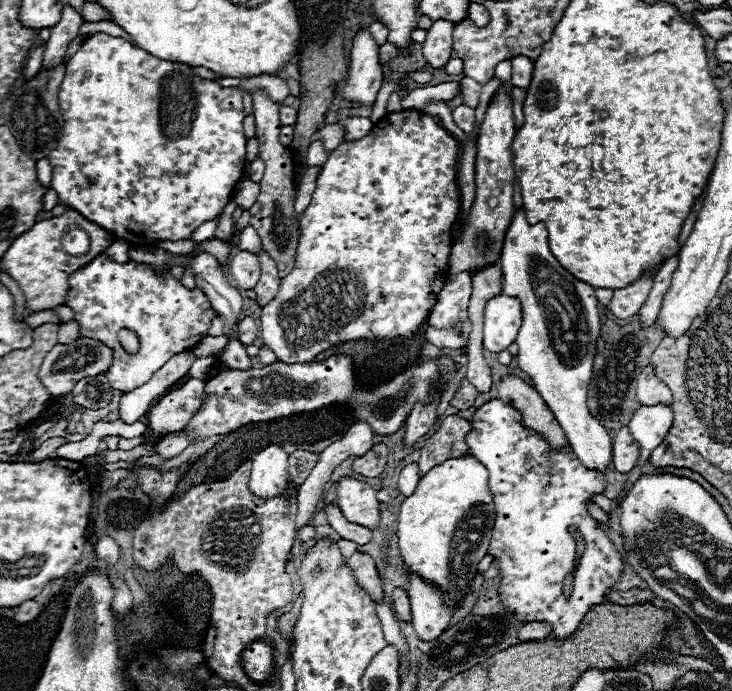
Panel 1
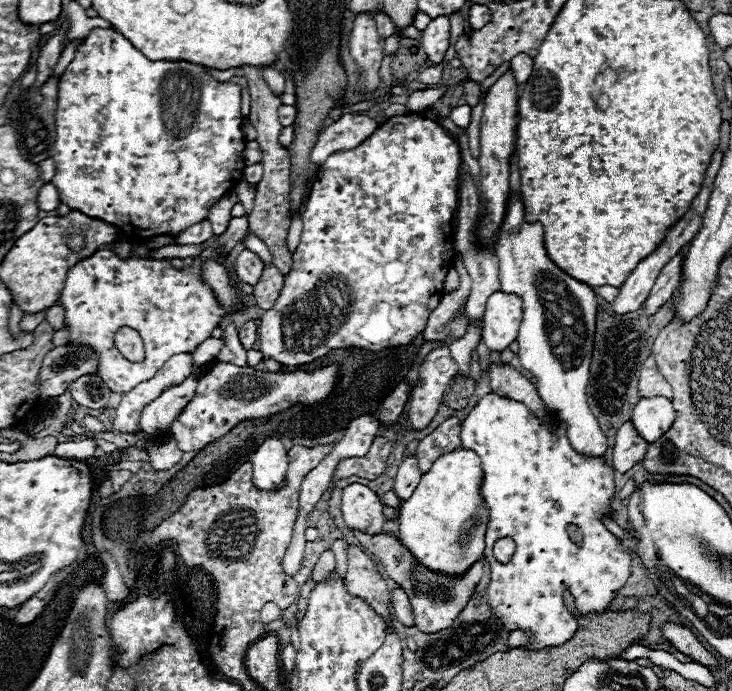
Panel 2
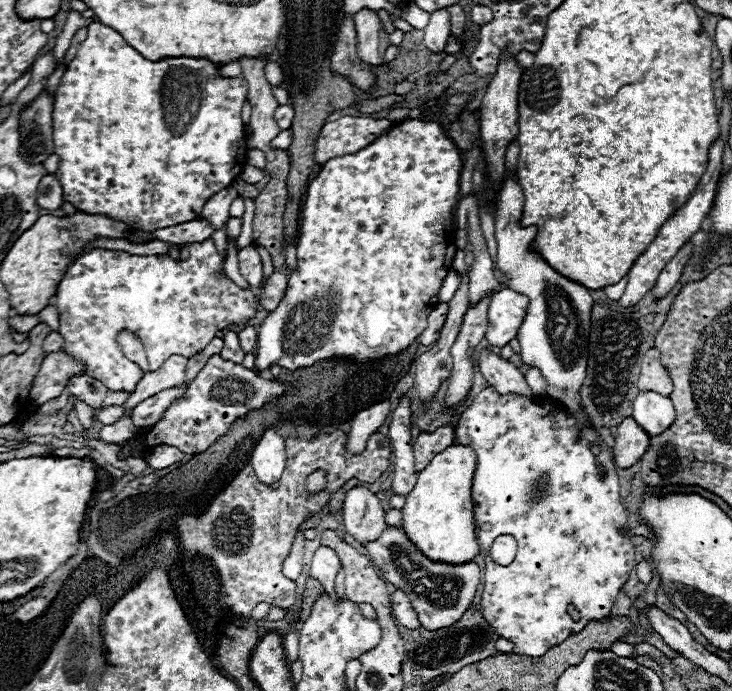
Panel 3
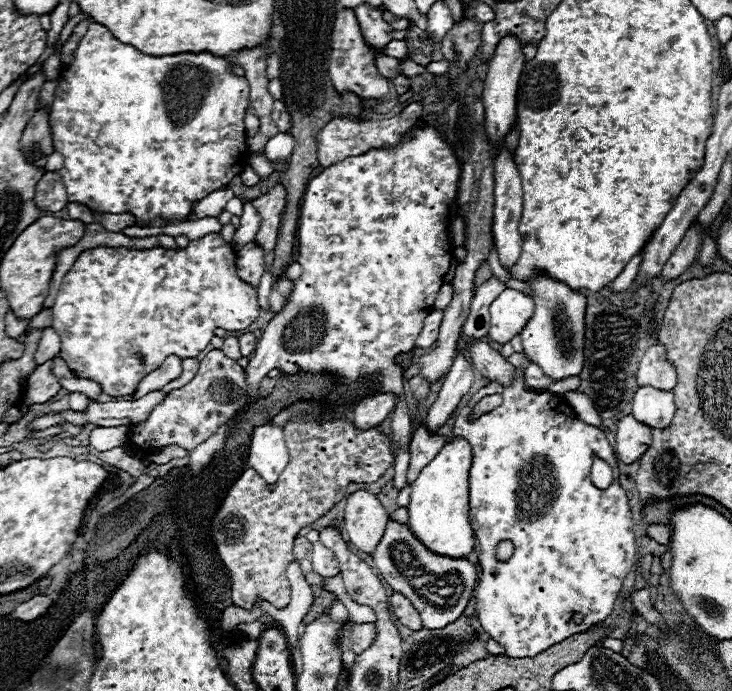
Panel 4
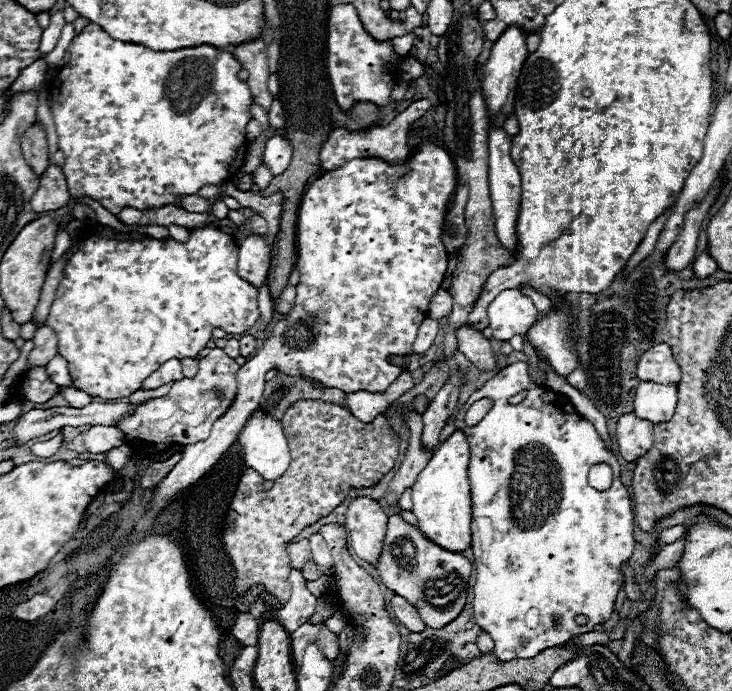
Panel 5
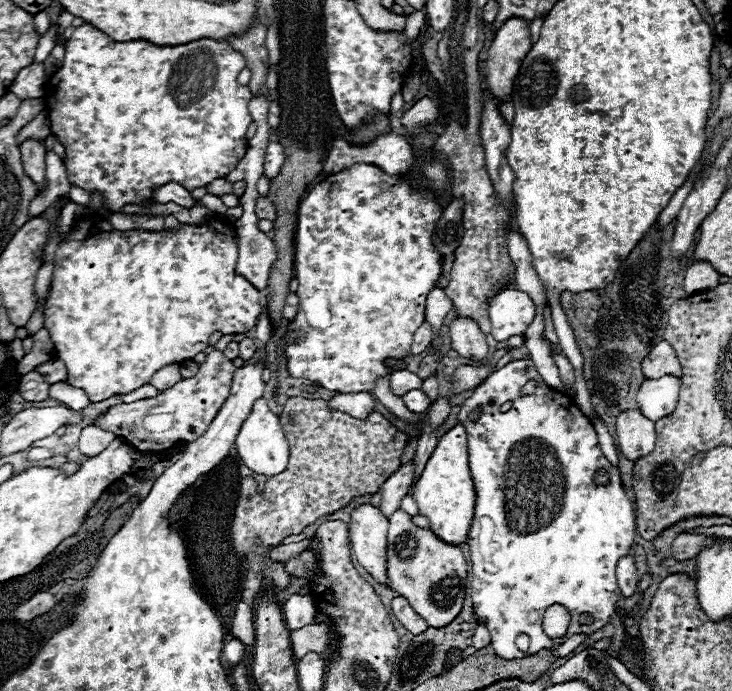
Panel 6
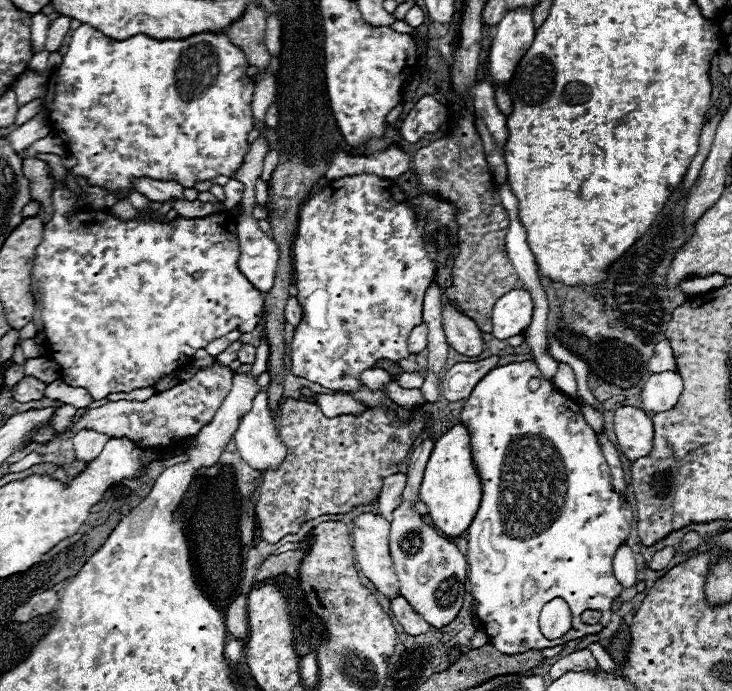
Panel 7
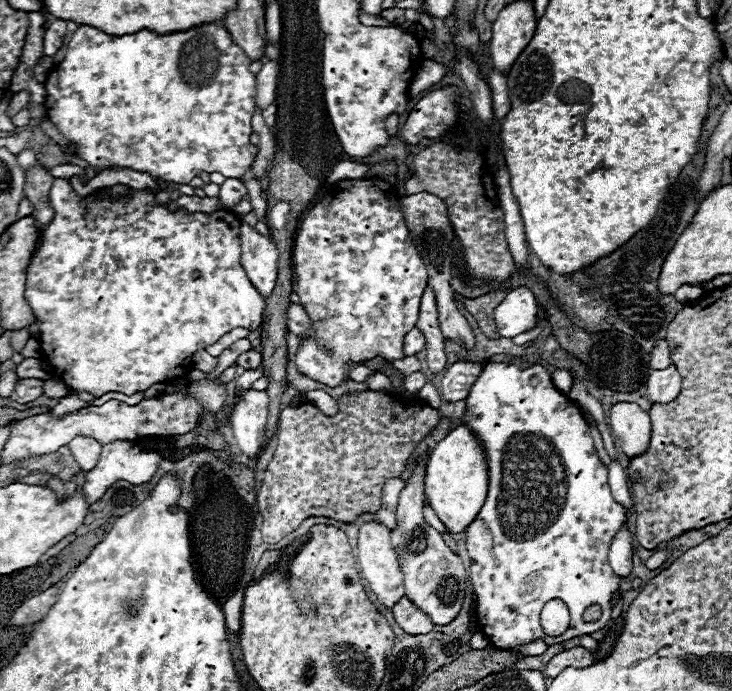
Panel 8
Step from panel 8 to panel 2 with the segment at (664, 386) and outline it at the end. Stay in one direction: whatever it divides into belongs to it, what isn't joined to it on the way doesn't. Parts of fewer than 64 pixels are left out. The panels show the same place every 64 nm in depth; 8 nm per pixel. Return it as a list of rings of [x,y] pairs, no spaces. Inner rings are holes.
[[[662,396],[650,398],[650,400],[642,398],[634,408],[632,424],[634,424],[636,432],[648,444],[652,444],[666,434],[666,430],[674,422],[674,416],[676,416],[676,412],[668,398],[662,398]]]

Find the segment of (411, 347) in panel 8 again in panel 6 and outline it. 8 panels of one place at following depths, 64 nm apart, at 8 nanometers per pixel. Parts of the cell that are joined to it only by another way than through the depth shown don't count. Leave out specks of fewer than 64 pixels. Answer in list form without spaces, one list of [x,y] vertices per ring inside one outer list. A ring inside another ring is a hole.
[[[424,322],[416,332],[412,340],[412,354],[422,354],[432,344],[432,326]]]

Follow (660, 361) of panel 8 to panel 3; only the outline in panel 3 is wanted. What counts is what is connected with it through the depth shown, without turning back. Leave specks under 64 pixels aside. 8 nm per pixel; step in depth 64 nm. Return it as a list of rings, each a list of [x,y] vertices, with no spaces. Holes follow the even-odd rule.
[[[650,348],[644,358],[642,358],[642,370],[638,378],[638,388],[640,392],[658,392],[664,396],[672,394],[672,380],[664,366],[660,364],[660,354],[656,348]]]

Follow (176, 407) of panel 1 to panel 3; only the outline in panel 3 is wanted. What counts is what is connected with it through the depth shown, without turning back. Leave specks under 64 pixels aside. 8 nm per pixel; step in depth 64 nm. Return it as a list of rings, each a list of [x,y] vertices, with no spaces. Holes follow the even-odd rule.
[[[186,382],[186,384],[182,384],[182,386],[174,386],[174,388],[162,390],[160,394],[156,394],[156,396],[152,396],[152,398],[140,402],[140,404],[134,408],[134,412],[132,412],[134,426],[136,426],[138,430],[148,430],[148,426],[154,426],[156,422],[160,422],[162,416],[164,416],[164,412],[170,408],[170,404],[172,404],[174,400],[180,400],[180,398],[186,394],[188,386],[190,386],[190,382]]]

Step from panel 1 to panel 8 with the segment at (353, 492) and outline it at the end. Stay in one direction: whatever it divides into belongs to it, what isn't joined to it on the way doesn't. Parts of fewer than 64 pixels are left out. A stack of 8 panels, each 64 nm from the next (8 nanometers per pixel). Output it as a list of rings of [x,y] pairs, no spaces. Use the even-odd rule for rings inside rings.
[[[362,522],[358,530],[358,568],[362,576],[370,582],[372,592],[378,596],[378,600],[392,608],[402,596],[404,596],[404,584],[402,584],[402,572],[396,558],[396,552],[390,542],[390,530],[380,522]]]

